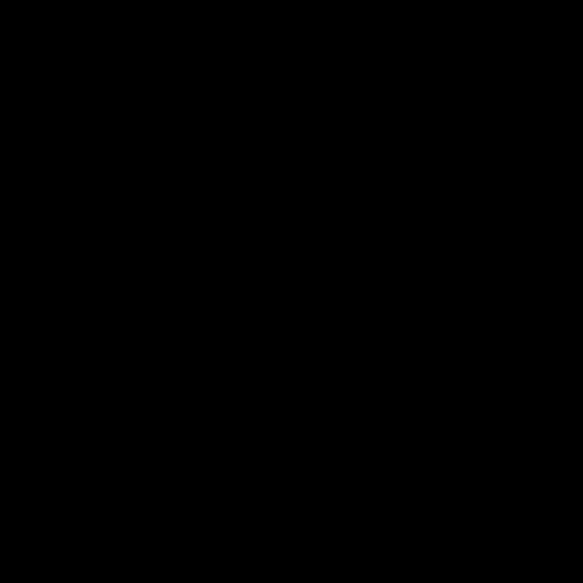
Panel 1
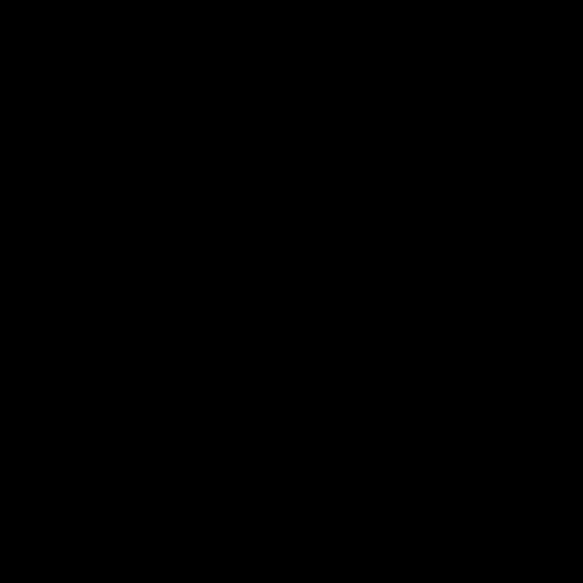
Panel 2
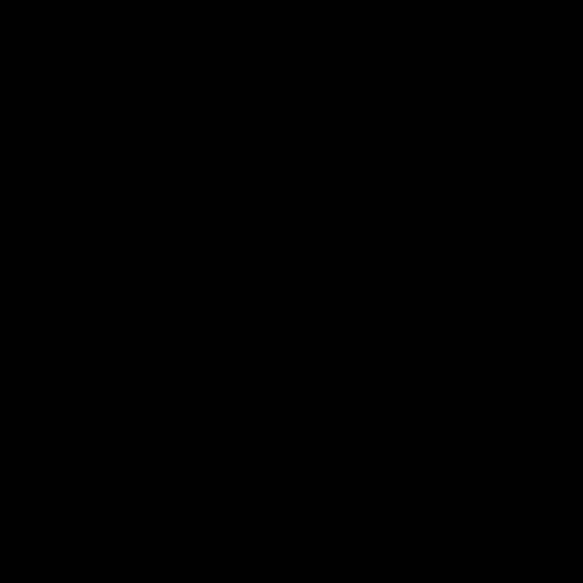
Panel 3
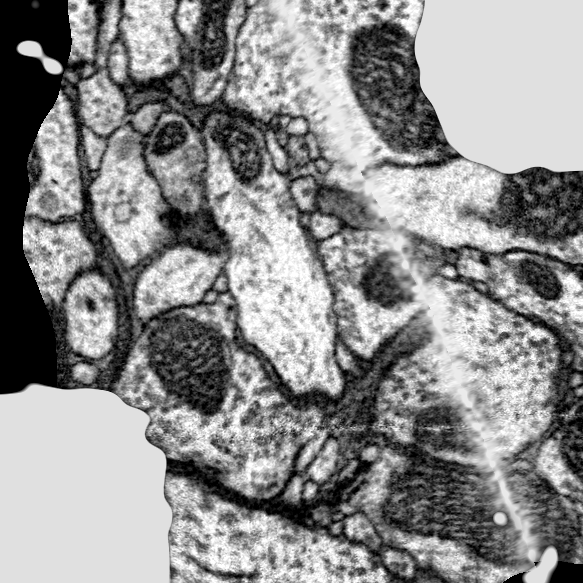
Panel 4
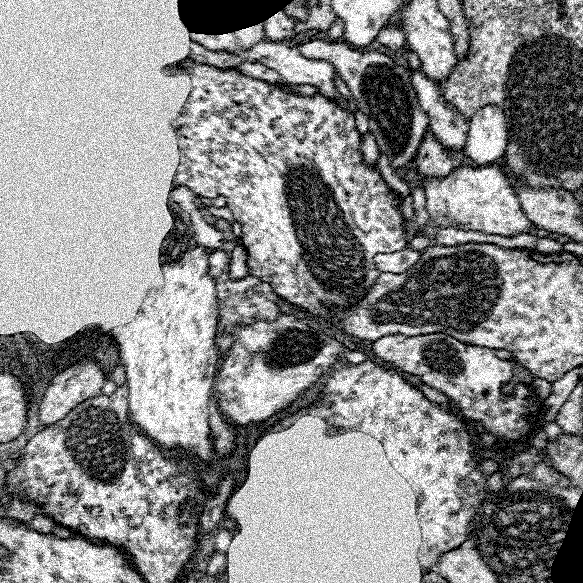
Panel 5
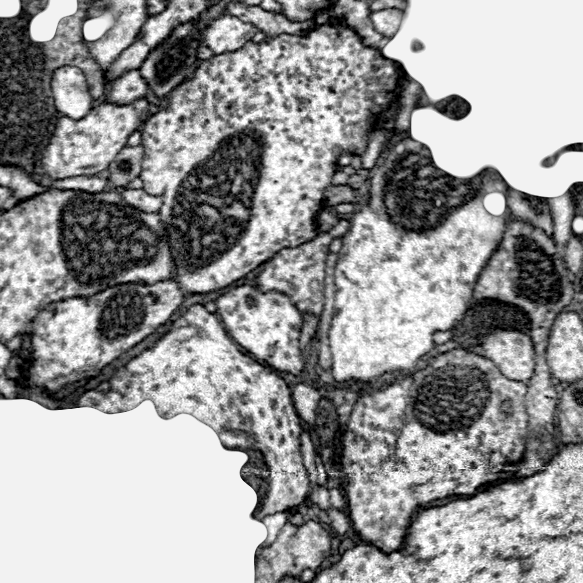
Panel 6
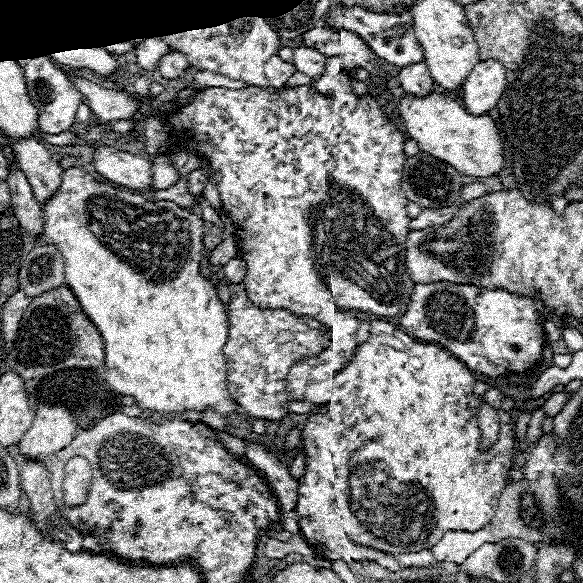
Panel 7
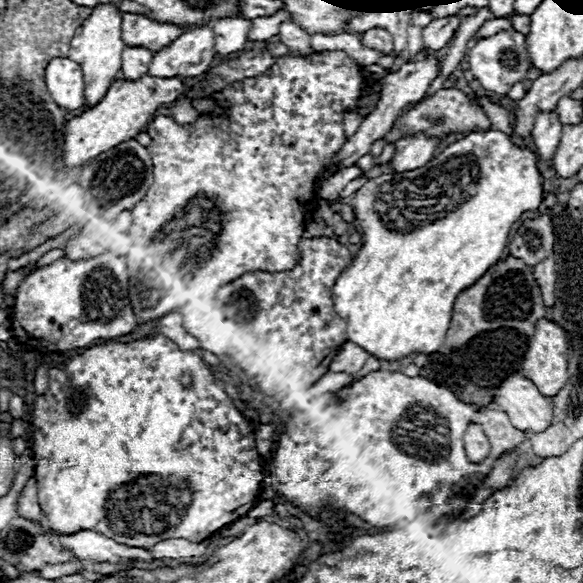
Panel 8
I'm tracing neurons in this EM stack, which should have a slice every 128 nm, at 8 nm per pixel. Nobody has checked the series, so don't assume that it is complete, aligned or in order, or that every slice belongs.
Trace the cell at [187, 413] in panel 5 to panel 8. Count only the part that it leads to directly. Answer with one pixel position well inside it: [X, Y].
[398, 296]

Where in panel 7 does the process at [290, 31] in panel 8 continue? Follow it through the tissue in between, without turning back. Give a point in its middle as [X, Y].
[278, 72]

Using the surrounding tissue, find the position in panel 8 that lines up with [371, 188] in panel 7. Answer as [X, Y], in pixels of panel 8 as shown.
[170, 178]

